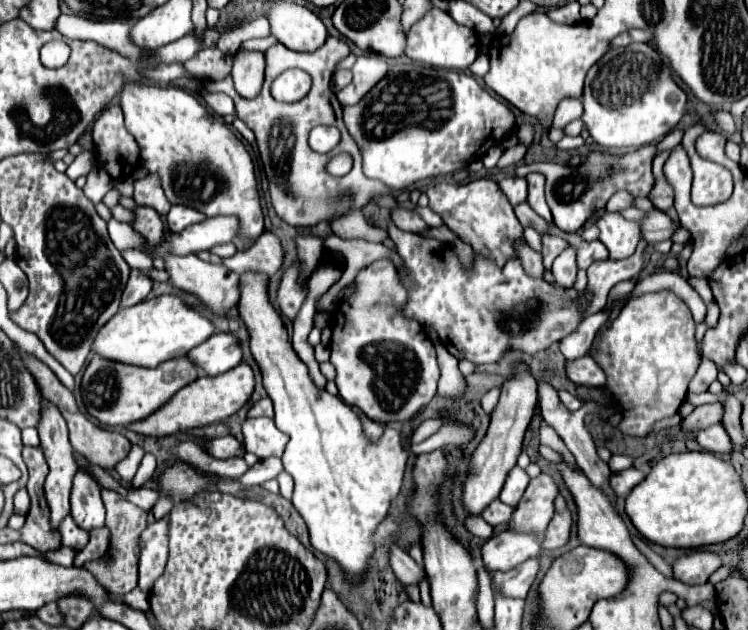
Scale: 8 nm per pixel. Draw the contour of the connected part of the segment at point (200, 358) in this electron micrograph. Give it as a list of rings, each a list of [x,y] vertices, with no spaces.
[[[214,333],[186,355],[200,373],[220,375],[242,361],[238,339],[230,333]]]

